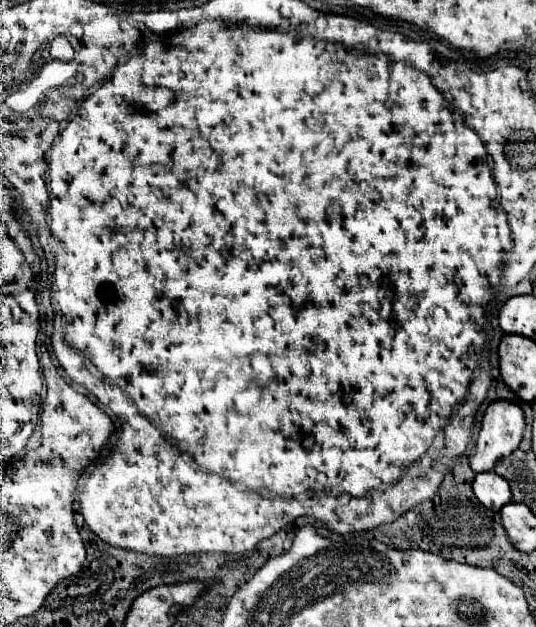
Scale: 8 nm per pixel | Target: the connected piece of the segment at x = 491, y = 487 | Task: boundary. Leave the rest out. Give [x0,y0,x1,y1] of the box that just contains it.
[473,472,511,512]

